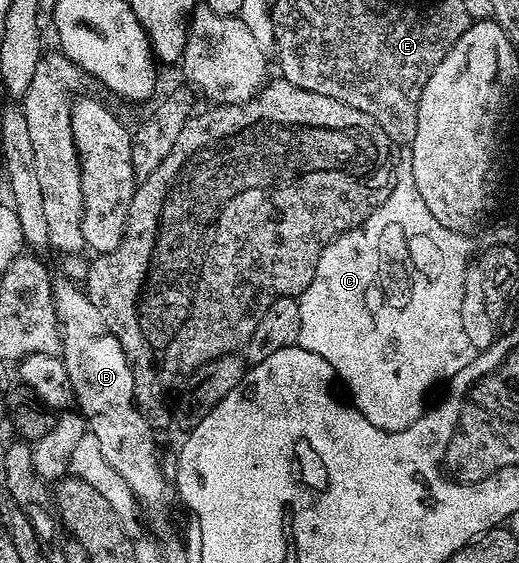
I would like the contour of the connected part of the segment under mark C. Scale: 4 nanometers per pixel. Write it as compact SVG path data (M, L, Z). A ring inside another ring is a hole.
M403 149L397 155L397 162L393 167L393 182L389 197L381 206L371 214L367 220L359 227L355 227L345 234L339 235L332 243L327 244L327 248L321 253L317 261L317 269L313 273L313 281L308 285L303 294L298 296L299 308L301 309L301 333L299 334L298 346L309 349L309 353L317 353L329 361L329 365L336 373L338 382L347 386L350 402L361 412L377 429L386 431L404 431L413 421L417 421L423 416L425 404L428 402L427 394L431 391L434 383L442 384L449 381L469 361L473 361L477 354L476 347L470 344L468 336L461 329L461 299L462 290L465 288L465 275L471 259L471 238L470 234L462 231L450 231L429 213L425 206L425 201L421 201L421 193L417 193L417 181L413 181L413 165L411 164L410 150Z

